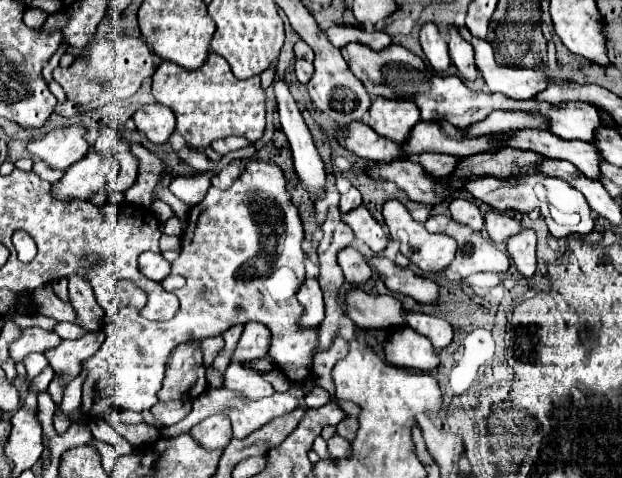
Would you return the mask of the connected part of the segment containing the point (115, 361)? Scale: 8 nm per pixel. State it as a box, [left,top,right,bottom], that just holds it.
[82,162,316,428]

